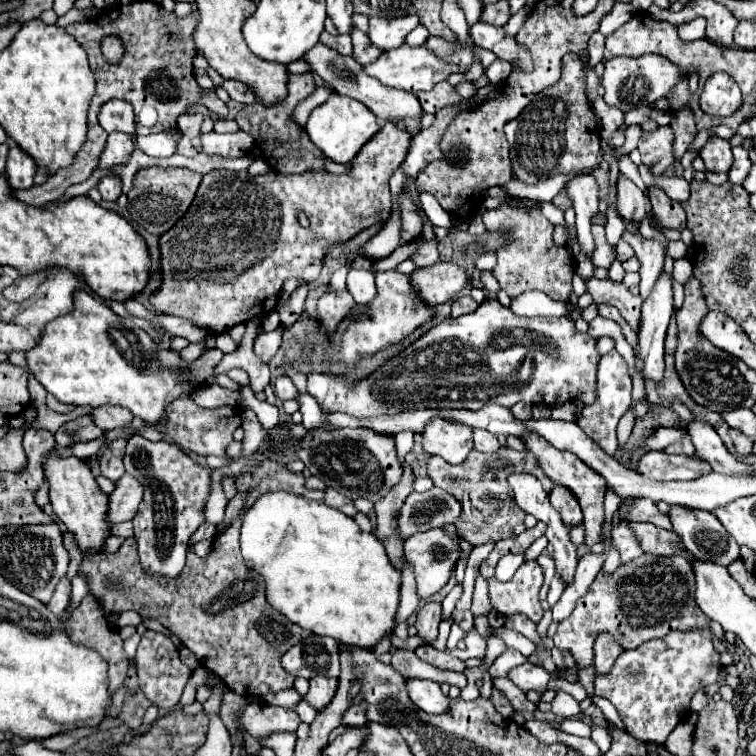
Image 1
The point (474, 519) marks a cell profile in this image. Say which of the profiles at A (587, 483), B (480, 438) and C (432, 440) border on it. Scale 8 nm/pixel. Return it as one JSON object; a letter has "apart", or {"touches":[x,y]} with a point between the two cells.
{"A":{"touches":[540,466]},"B":{"touches":[480,452]},"C":{"touches":[449,462]}}

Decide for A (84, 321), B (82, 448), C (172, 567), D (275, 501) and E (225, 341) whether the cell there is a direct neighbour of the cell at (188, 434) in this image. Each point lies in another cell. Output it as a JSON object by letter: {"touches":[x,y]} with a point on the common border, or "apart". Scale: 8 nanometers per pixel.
{"A":{"touches":[171,403]},"B":"apart","C":{"touches":[183,449]},"D":"apart","E":"apart"}

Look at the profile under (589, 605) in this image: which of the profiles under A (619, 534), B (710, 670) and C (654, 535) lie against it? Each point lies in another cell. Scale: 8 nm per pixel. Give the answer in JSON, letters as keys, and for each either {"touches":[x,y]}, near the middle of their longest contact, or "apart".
{"A":{"touches":[632,558]},"B":{"touches":[665,635]},"C":{"touches":[663,555]}}

